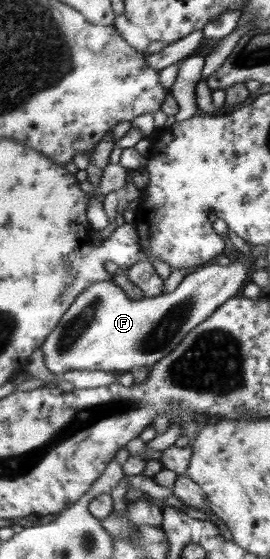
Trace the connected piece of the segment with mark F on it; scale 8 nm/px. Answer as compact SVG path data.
M239 260L229 265L207 263L193 273L187 274L175 291L141 300L131 300L112 280L96 281L75 298L55 329L45 338L40 347L44 355L44 364L51 373L57 375L73 369L113 373L125 371L128 374L134 367L151 368L154 363L169 355L194 327L205 321L230 297L235 296L237 291L245 285L248 271L245 264Z

